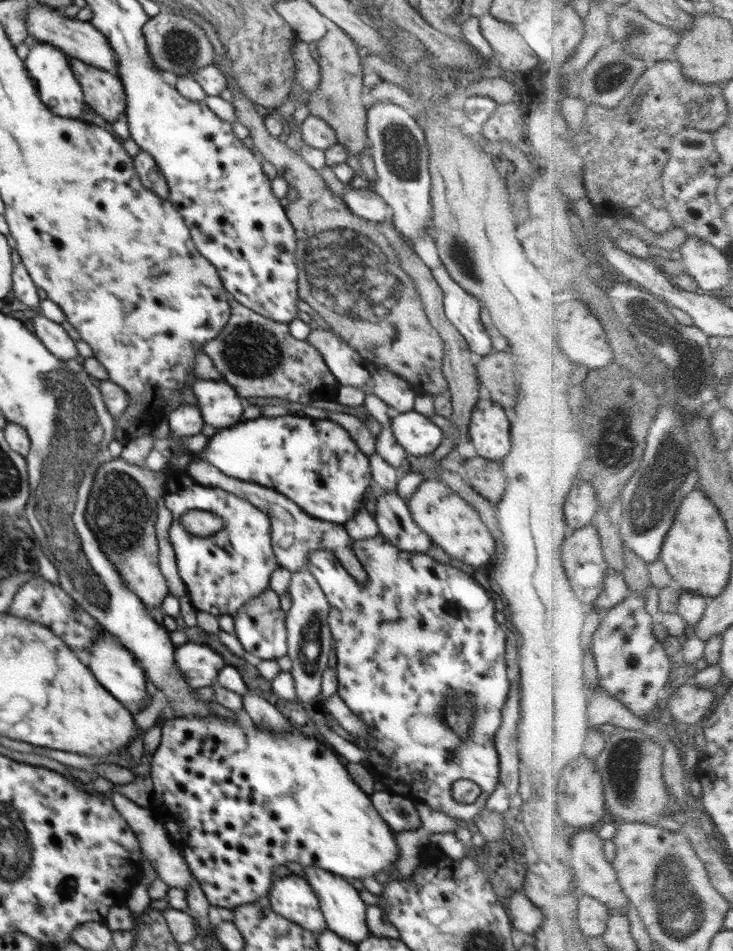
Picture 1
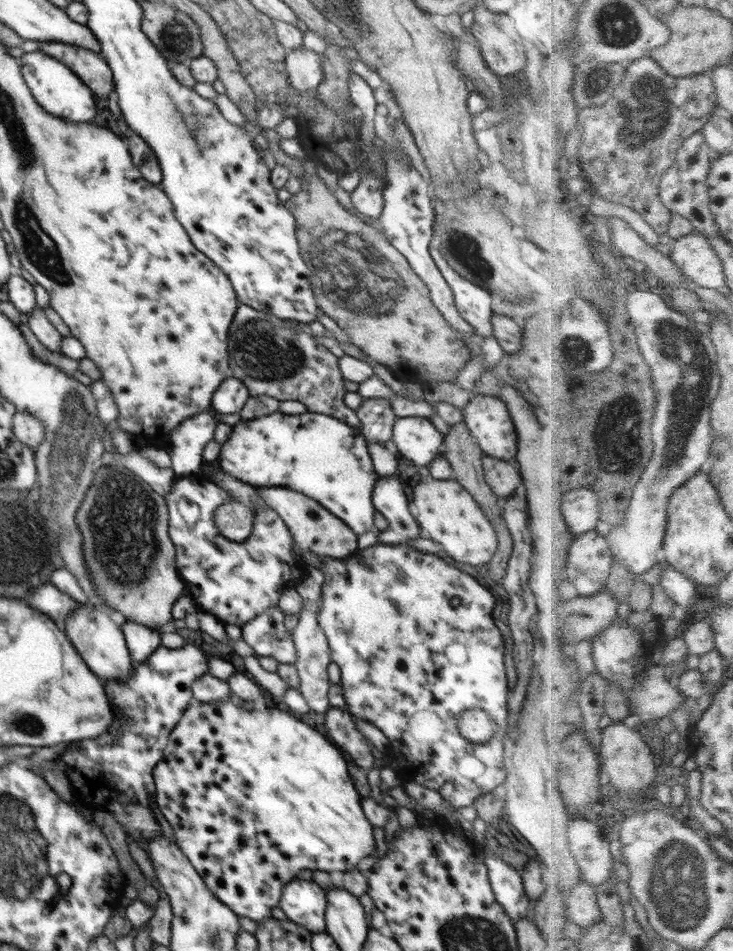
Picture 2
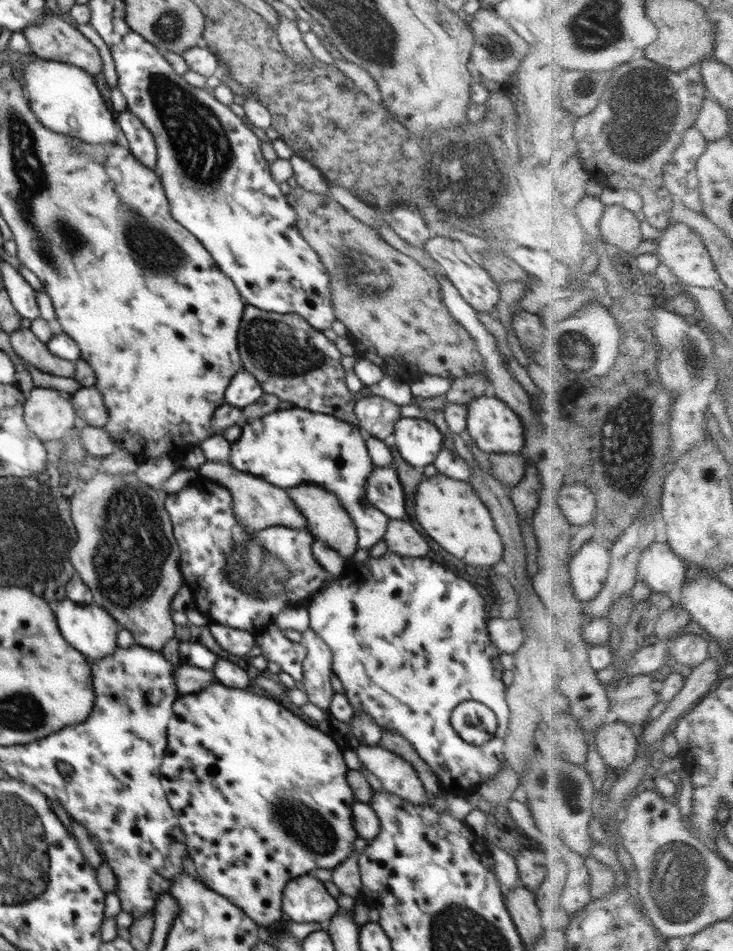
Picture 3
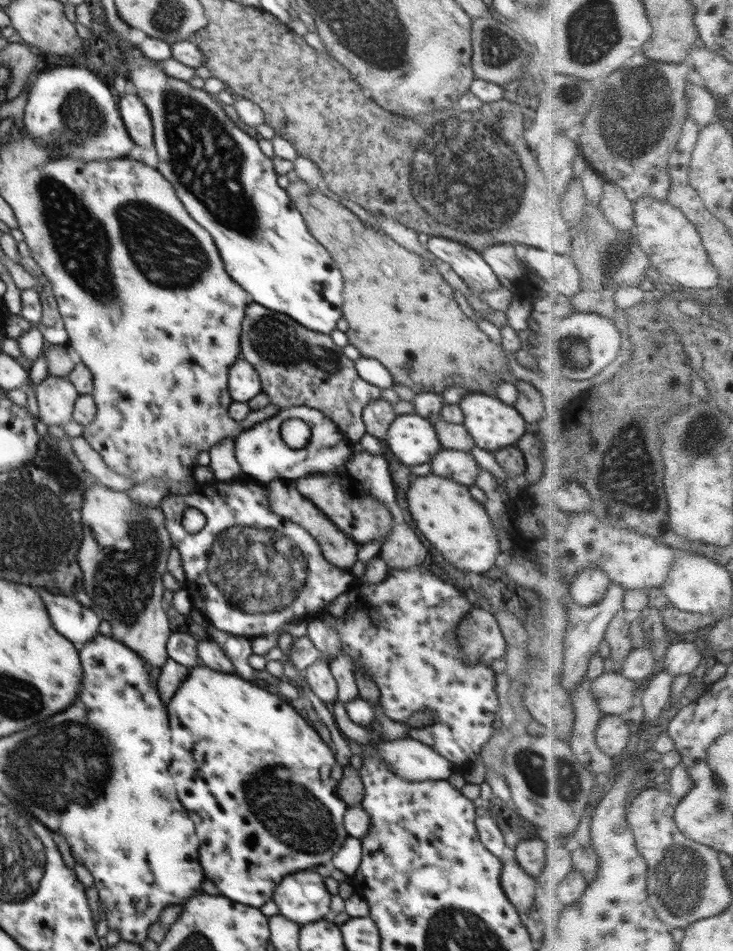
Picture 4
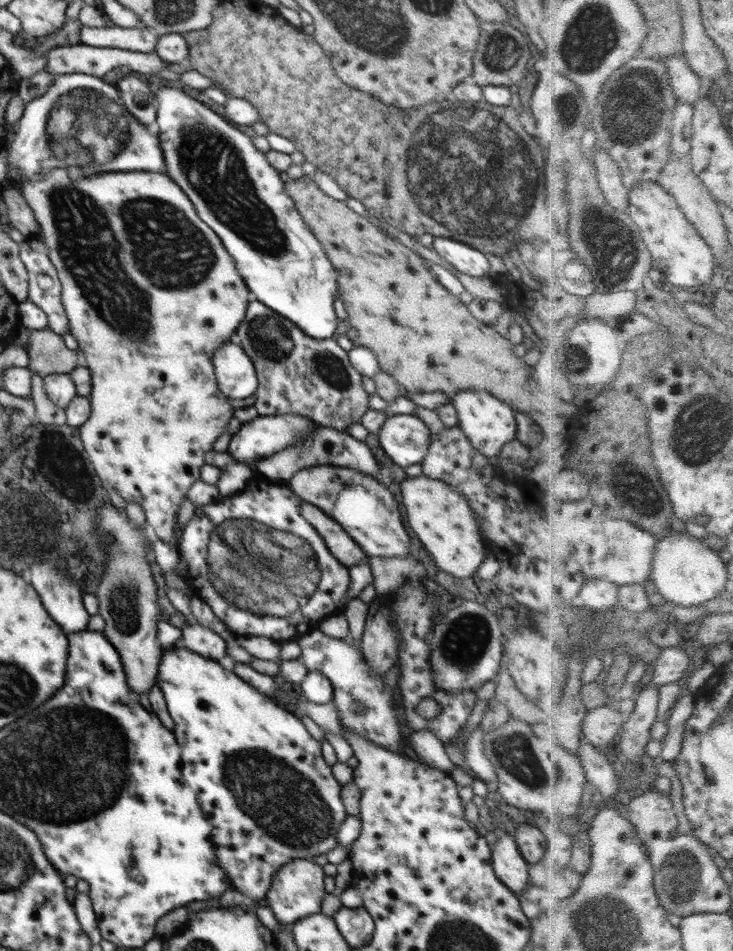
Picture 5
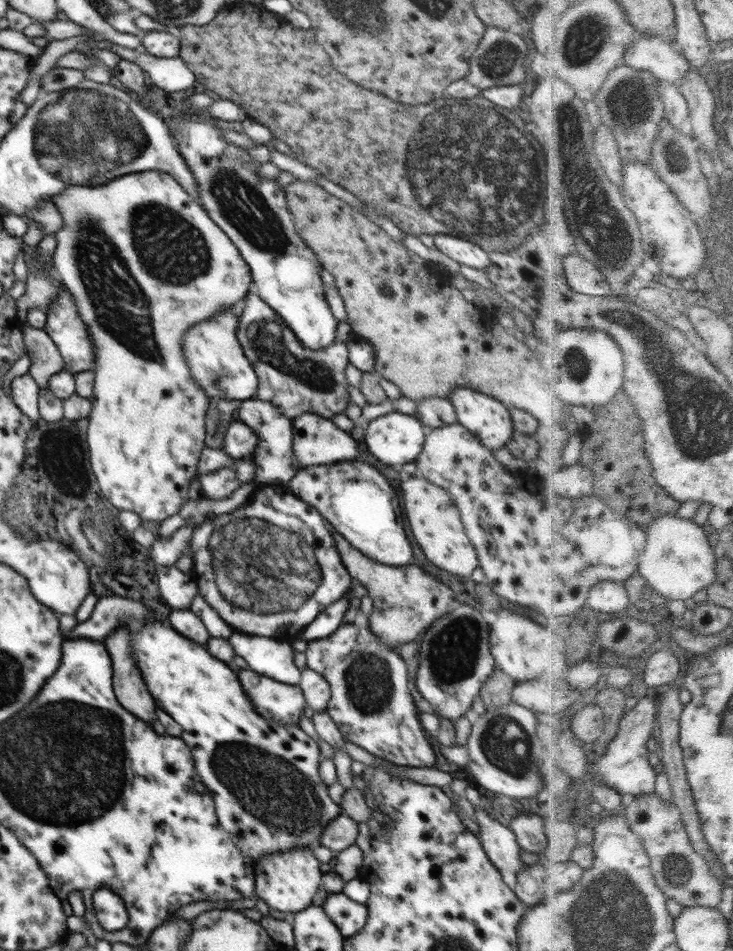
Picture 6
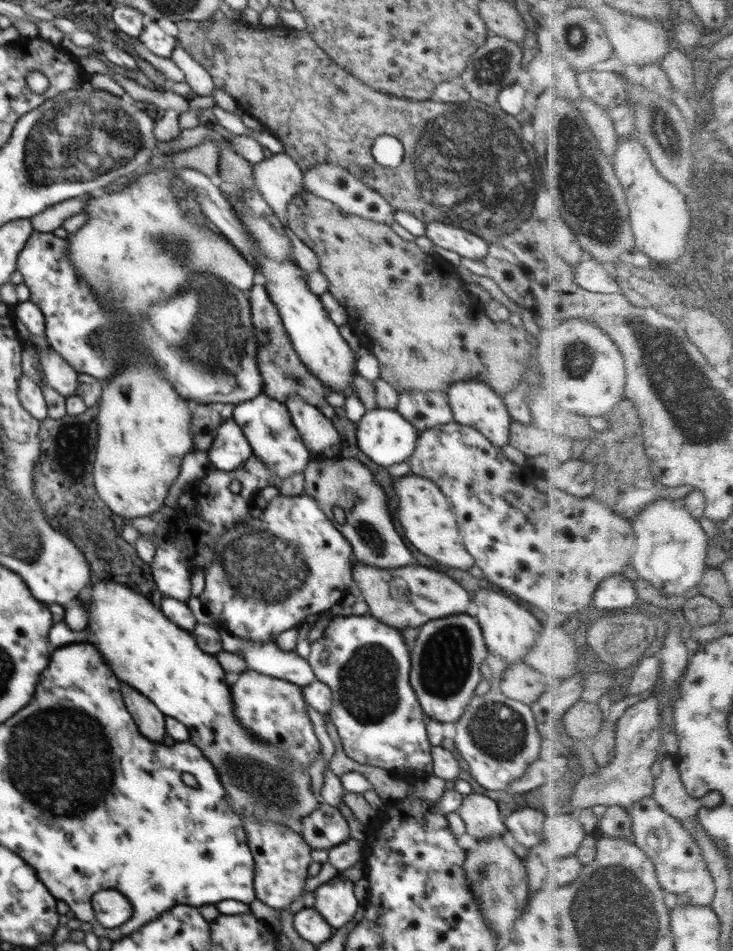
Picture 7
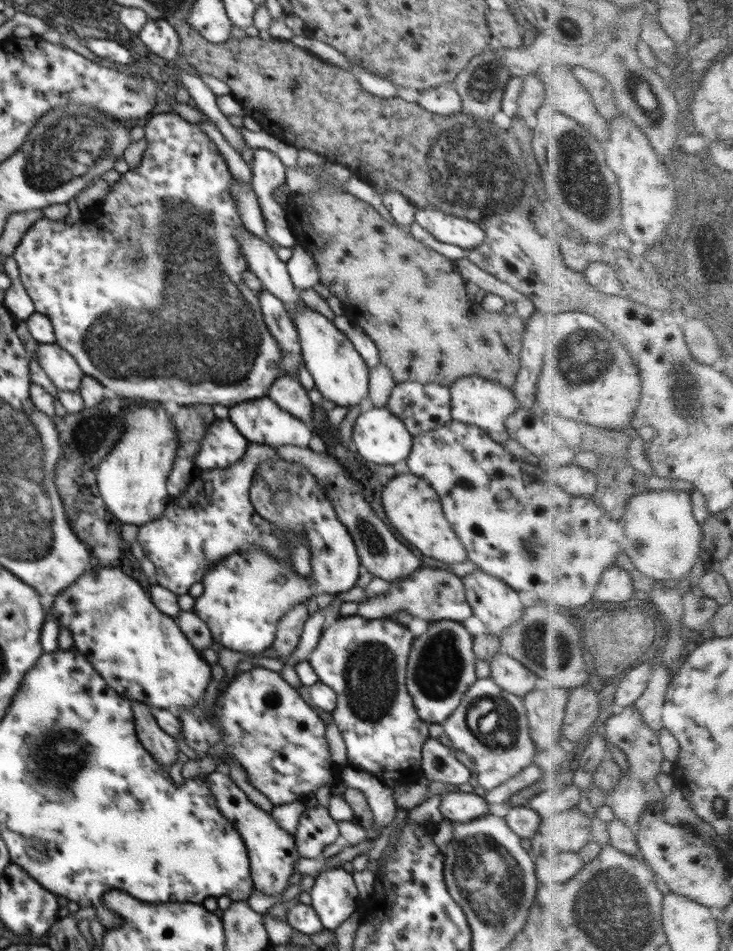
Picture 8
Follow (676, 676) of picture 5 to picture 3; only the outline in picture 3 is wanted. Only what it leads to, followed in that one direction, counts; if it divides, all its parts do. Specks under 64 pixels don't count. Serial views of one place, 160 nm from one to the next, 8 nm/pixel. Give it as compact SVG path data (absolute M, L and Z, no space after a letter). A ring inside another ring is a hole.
M686 634L673 644L672 655L679 666L686 665L695 669L710 659L710 644L698 634Z

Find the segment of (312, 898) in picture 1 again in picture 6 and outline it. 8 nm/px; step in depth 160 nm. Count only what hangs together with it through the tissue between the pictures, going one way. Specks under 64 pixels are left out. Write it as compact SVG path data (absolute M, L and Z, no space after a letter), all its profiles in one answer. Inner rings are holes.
M308 845L295 846L276 854L265 854L254 863L255 895L262 898L269 908L275 908L290 916L312 905L312 898L318 892L320 879L320 862Z

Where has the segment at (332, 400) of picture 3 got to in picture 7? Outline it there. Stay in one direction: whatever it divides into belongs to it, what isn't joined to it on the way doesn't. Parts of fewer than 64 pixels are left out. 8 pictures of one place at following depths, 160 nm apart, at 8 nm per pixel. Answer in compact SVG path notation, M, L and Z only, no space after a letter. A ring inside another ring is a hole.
M253 284L250 289L251 321L254 327L256 339L255 358L257 366L263 378L263 390L271 399L278 402L286 402L289 396L299 396L302 400L317 406L319 409L328 402L329 388L301 361L294 350L290 337L284 328L278 309L272 301L265 286Z

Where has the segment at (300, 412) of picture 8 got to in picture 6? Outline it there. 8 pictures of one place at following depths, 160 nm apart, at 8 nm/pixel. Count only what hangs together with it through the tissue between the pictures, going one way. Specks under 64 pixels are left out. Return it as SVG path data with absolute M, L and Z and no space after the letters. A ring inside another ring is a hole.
M305 412L293 419L293 459L300 468L314 465L329 465L342 460L356 460L358 444L351 433L338 428L331 419Z

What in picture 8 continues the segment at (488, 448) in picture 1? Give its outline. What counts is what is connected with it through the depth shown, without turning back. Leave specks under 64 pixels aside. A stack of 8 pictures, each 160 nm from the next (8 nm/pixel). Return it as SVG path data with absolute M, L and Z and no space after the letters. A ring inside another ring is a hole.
M476 375L458 378L449 386L451 396L451 417L454 420L470 423L485 432L498 443L511 445L511 434L506 419L518 408L519 402L511 388Z

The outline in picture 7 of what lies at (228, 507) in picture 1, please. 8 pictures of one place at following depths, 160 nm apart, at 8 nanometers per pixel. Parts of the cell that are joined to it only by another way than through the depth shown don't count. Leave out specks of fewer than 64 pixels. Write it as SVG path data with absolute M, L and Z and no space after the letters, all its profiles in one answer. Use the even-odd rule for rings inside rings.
M279 494L268 502L261 516L257 518L250 516L249 519L241 523L234 523L219 536L219 541L215 544L218 558L216 561L212 561L211 565L204 568L205 588L199 595L202 604L208 610L208 614L217 624L216 628L228 630L232 636L238 636L240 640L246 640L246 642L274 642L278 634L286 632L286 630L291 628L299 627L309 614L316 614L318 616L320 613L329 610L334 604L340 603L345 595L348 594L349 588L354 586L353 570L351 569L353 566L353 548L350 542L342 536L341 531L333 525L333 522L330 522L325 512L322 512L320 508L321 506L310 495L288 496Z

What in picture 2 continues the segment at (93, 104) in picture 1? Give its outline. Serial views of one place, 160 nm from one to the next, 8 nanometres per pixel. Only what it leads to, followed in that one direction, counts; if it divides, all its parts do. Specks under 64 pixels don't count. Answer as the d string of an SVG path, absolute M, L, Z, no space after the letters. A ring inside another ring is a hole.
M40 42L38 50L69 66L95 96L108 99L115 90L112 71L100 53L63 42Z

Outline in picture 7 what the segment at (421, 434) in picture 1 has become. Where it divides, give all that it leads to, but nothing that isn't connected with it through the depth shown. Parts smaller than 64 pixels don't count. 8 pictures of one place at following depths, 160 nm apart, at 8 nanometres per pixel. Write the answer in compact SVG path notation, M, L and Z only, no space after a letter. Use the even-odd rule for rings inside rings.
M372 409L357 422L357 444L360 450L380 466L392 466L409 460L416 449L419 431L395 409Z

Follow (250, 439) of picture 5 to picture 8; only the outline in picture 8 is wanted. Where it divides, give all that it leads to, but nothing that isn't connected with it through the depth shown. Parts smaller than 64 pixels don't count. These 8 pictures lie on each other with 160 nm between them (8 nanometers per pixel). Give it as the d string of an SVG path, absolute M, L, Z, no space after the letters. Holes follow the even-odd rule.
M216 418L200 443L198 455L191 459L197 471L226 468L244 456L249 443L232 421Z

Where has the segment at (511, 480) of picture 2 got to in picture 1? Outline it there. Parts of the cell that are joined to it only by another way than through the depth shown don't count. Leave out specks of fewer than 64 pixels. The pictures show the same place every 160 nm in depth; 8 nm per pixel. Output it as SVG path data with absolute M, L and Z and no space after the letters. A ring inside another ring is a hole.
M481 456L465 459L461 466L465 481L490 502L498 503L506 488L506 479L499 461Z

